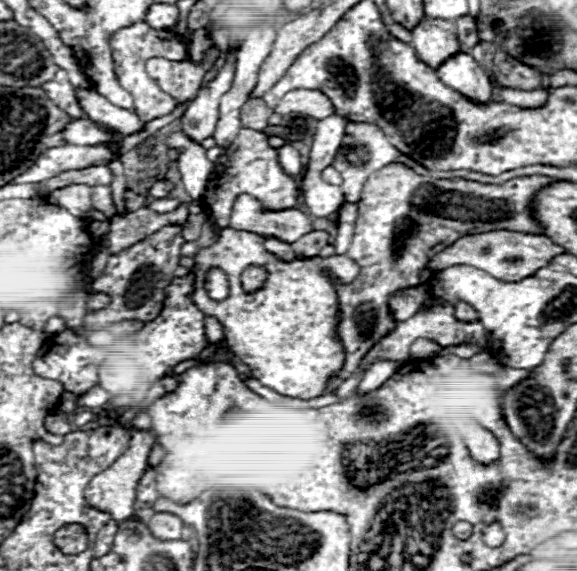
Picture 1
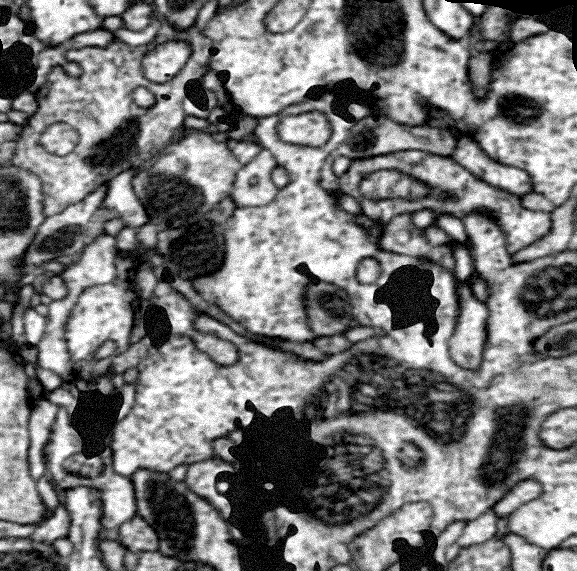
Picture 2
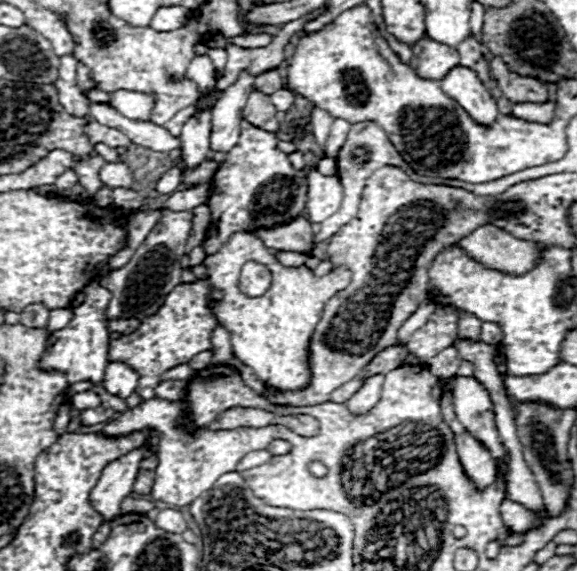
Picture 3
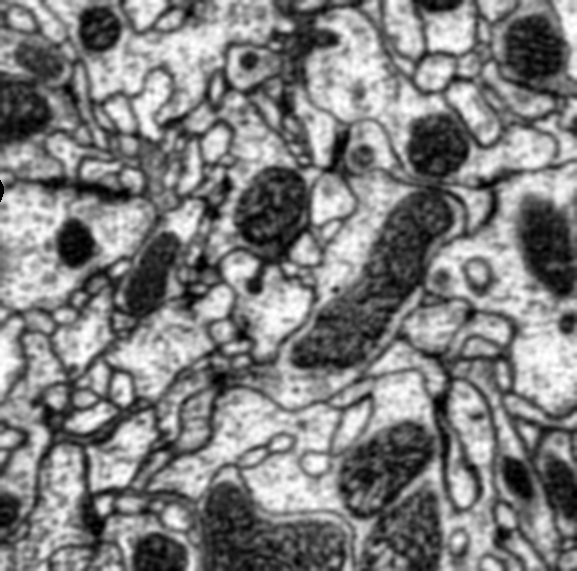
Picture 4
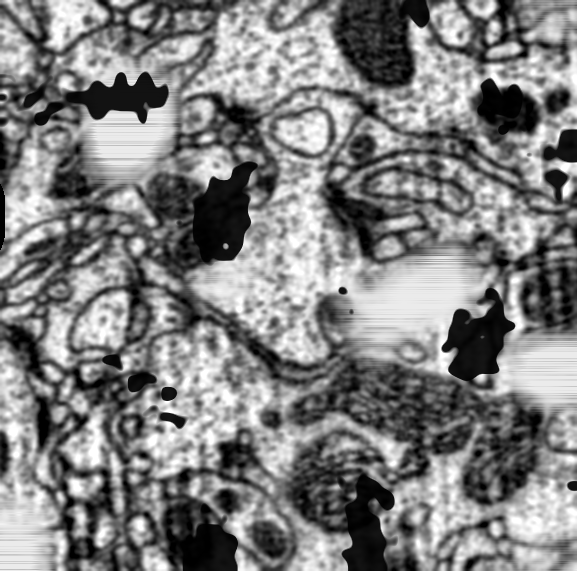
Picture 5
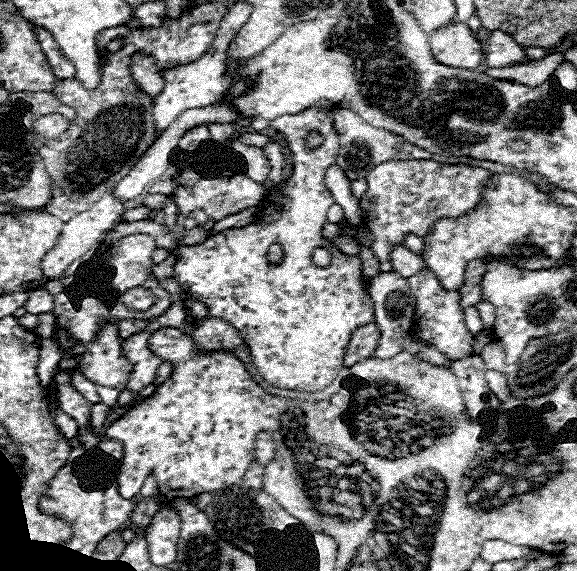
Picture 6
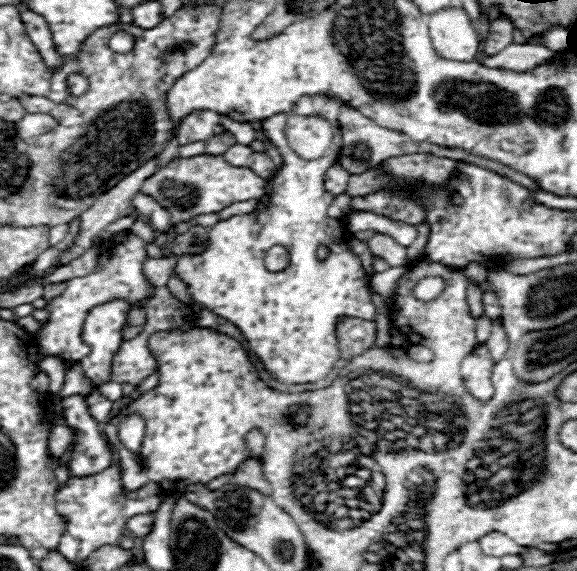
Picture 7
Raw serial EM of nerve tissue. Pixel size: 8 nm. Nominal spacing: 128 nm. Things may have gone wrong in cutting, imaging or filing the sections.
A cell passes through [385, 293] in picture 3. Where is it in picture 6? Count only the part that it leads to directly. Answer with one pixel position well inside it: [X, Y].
[405, 198]

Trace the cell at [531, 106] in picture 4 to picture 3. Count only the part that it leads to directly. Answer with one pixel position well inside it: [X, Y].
[518, 89]

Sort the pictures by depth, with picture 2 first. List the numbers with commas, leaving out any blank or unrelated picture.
2, 5, 7, 6, 1, 3, 4

